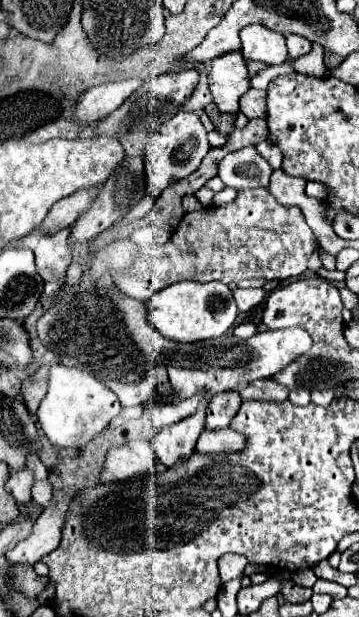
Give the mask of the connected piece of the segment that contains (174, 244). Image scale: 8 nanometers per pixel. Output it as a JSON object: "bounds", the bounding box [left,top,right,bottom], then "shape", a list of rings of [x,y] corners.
{"bounds":[115,187,315,303],"shape":[[[259,187],[259,189],[243,189],[235,197],[235,201],[221,205],[221,207],[205,207],[195,213],[185,213],[179,227],[175,229],[173,237],[165,243],[155,247],[155,251],[139,261],[135,261],[127,271],[119,273],[115,277],[117,287],[143,303],[149,301],[149,297],[161,289],[165,289],[169,283],[193,279],[201,283],[209,281],[221,281],[225,285],[237,283],[243,279],[275,279],[285,281],[291,277],[299,277],[307,271],[307,261],[315,251],[315,233],[305,223],[301,211],[297,207],[285,207],[275,201],[275,197]]]}

